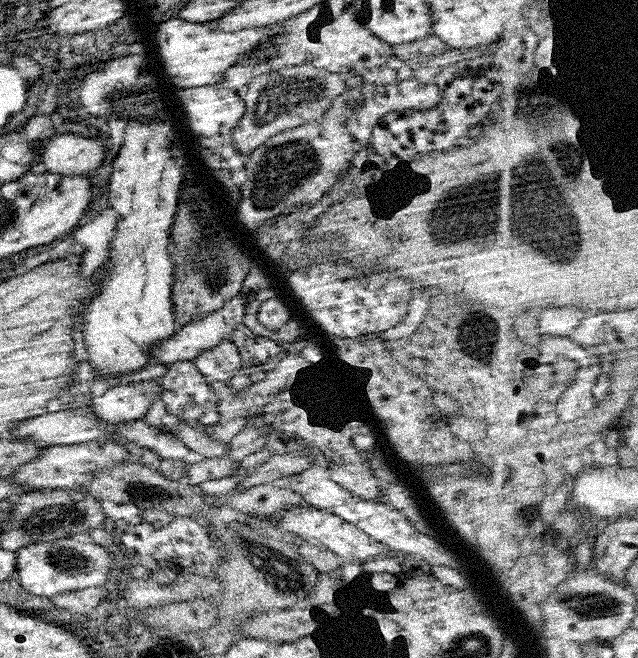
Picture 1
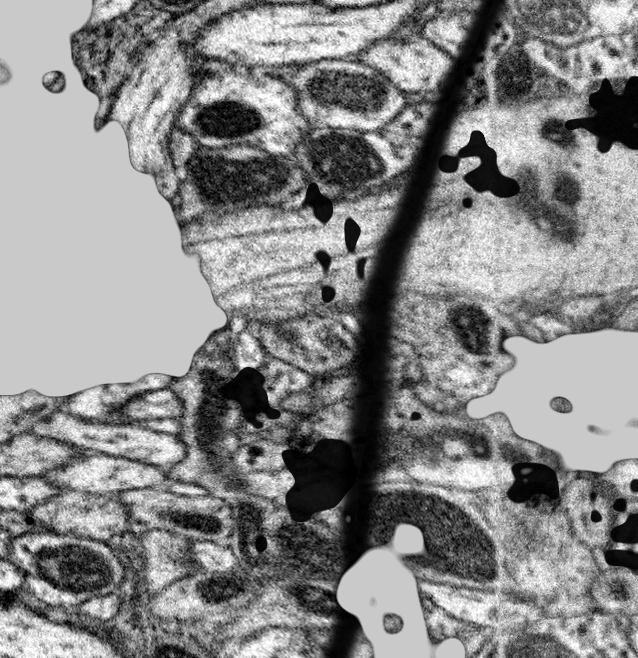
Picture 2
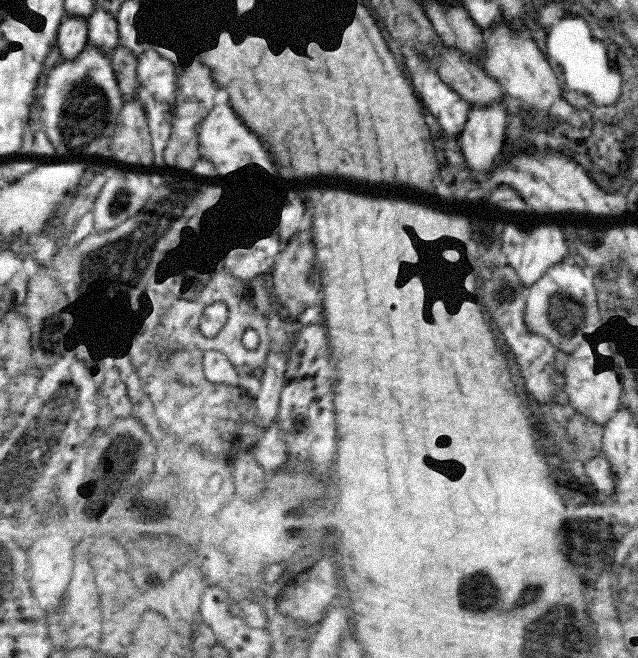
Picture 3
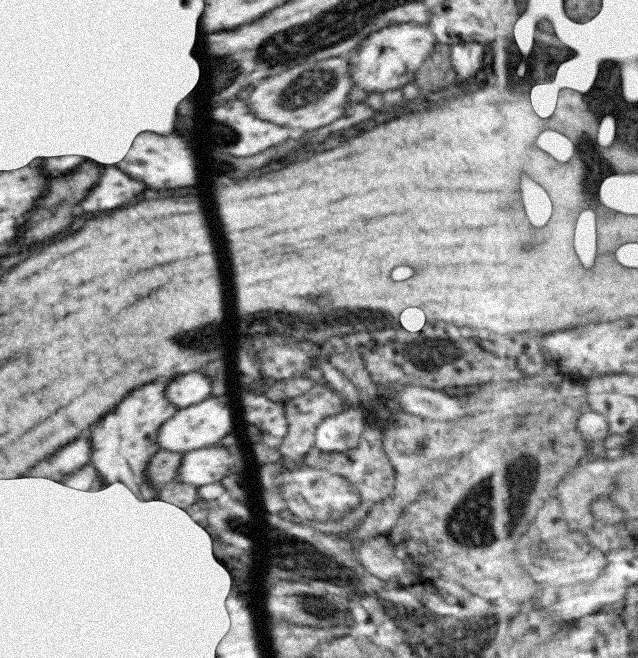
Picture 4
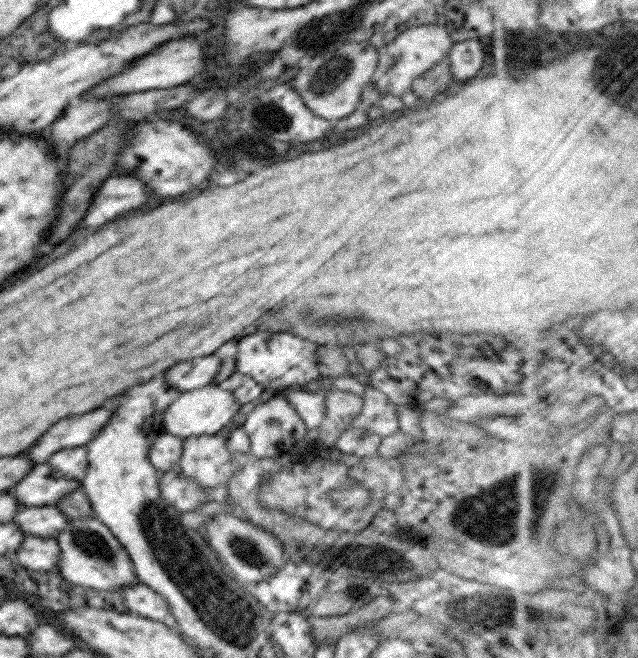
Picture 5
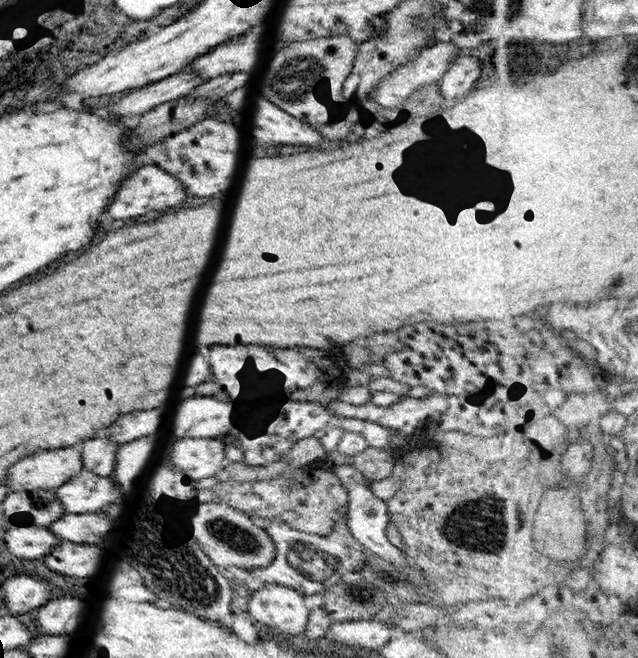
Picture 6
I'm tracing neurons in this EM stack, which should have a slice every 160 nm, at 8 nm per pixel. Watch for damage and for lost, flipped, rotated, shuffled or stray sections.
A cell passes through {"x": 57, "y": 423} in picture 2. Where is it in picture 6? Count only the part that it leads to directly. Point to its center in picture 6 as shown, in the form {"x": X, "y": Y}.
{"x": 202, "y": 417}

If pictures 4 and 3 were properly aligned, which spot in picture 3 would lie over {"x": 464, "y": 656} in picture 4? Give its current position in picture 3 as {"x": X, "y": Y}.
{"x": 10, "y": 492}

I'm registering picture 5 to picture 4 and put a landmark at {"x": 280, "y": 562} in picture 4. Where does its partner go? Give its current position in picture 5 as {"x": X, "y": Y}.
{"x": 314, "y": 562}

